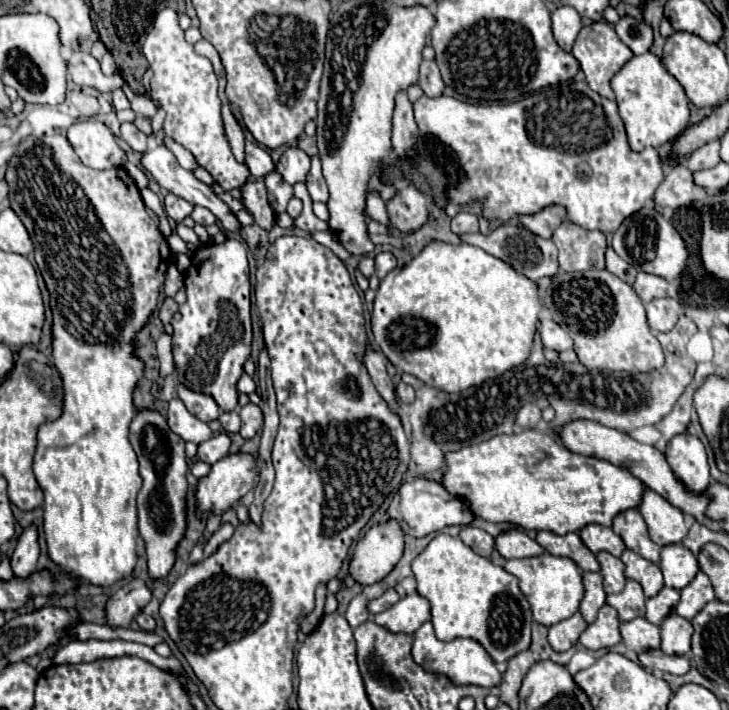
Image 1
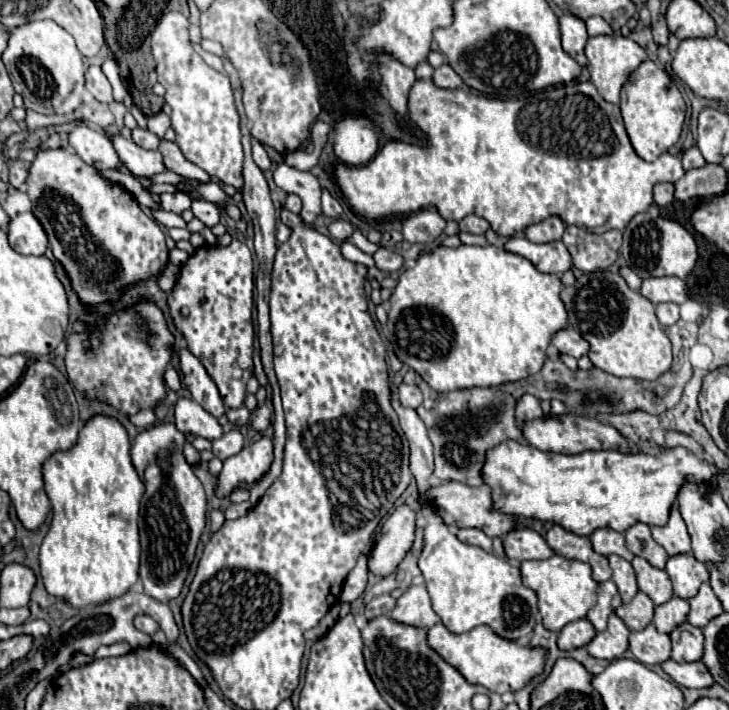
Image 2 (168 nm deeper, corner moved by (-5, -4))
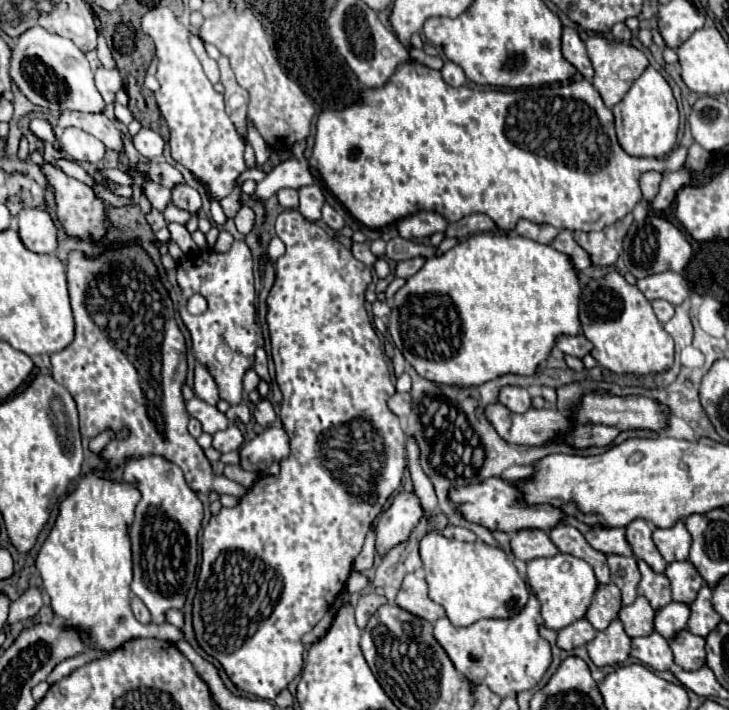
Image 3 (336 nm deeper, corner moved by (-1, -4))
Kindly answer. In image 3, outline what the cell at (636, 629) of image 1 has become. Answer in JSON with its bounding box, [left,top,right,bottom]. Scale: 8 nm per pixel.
[631,631,673,671]

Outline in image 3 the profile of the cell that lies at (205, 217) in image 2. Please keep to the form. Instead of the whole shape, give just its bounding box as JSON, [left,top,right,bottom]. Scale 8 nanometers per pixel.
[171,183,201,213]

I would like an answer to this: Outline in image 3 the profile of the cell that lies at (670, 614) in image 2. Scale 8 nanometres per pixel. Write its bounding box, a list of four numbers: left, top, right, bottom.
[655,603,689,639]

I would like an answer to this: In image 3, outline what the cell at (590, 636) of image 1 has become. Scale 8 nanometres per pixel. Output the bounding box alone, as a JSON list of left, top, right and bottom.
[587,619,631,667]

